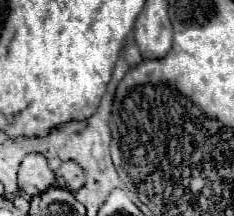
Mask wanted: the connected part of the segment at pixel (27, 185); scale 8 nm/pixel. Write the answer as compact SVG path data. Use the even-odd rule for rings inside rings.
M27 154L19 166L17 172L19 188L27 192L29 196L45 192L49 186L55 184L55 174L47 166L47 160L43 154Z

